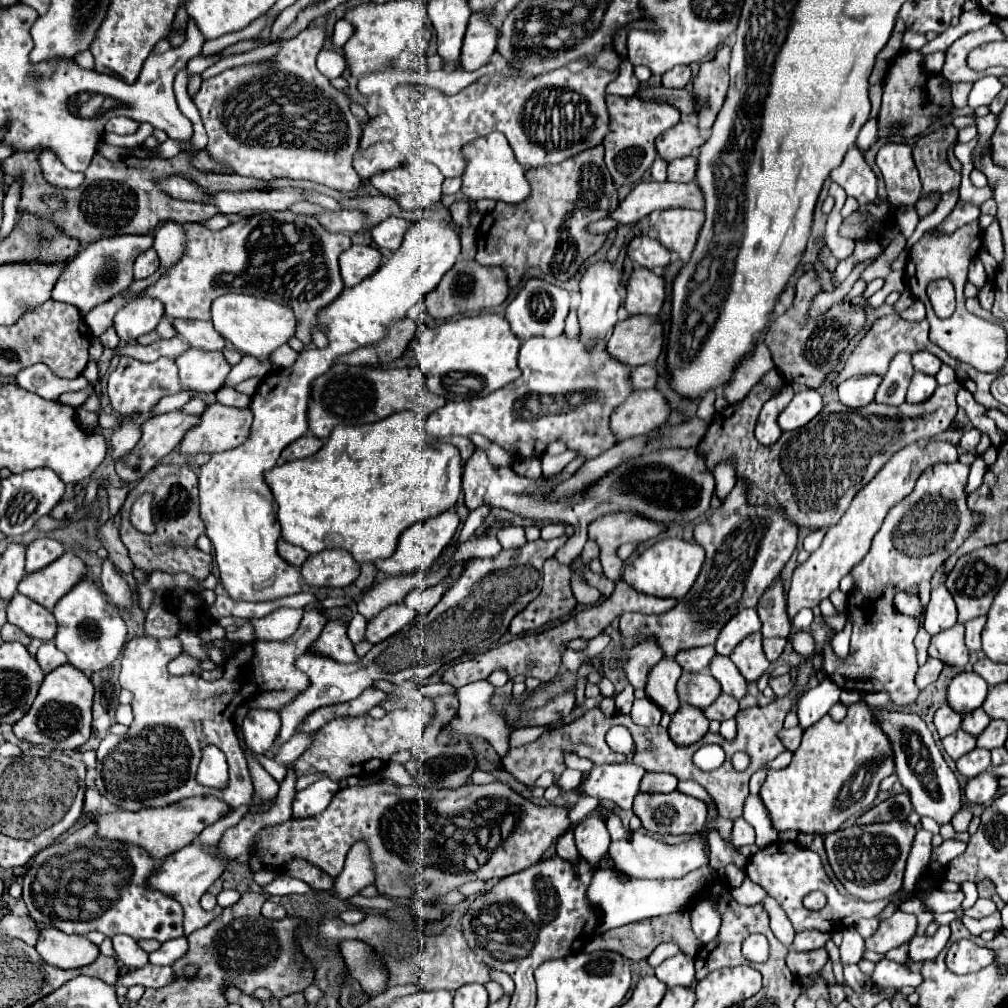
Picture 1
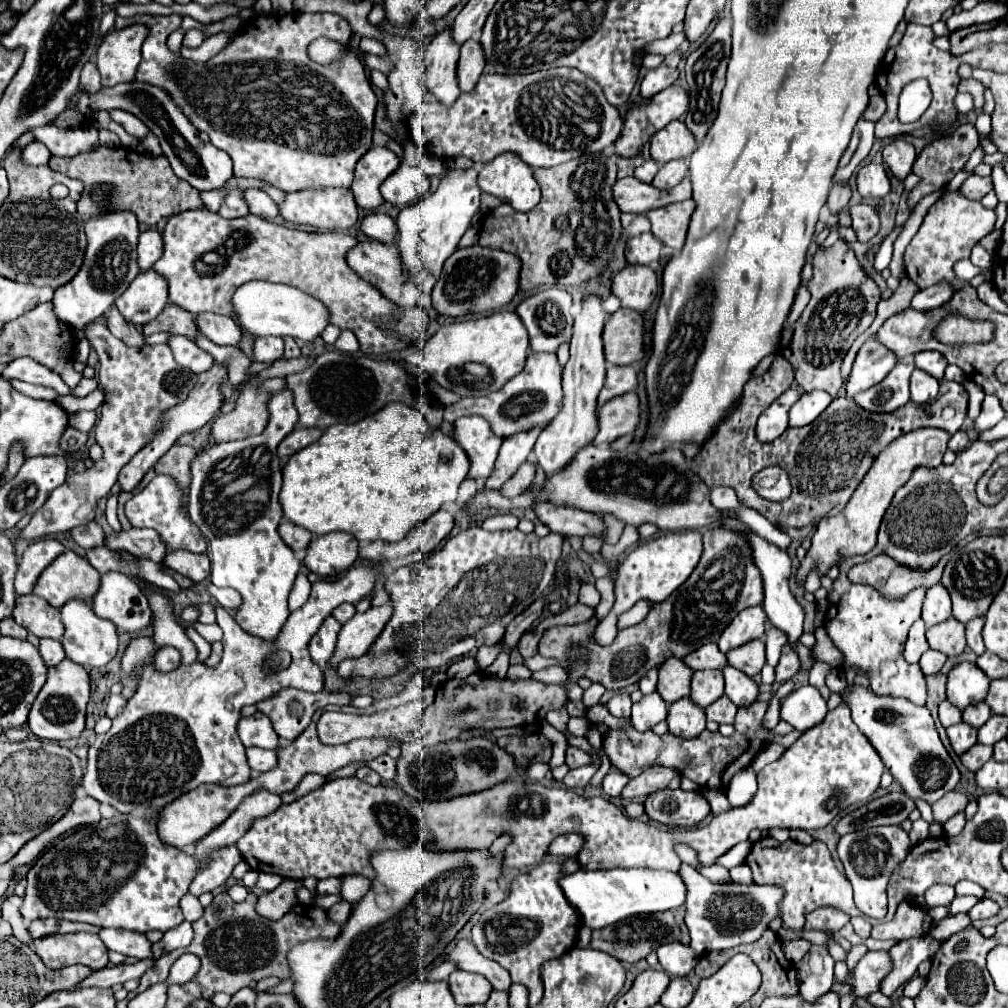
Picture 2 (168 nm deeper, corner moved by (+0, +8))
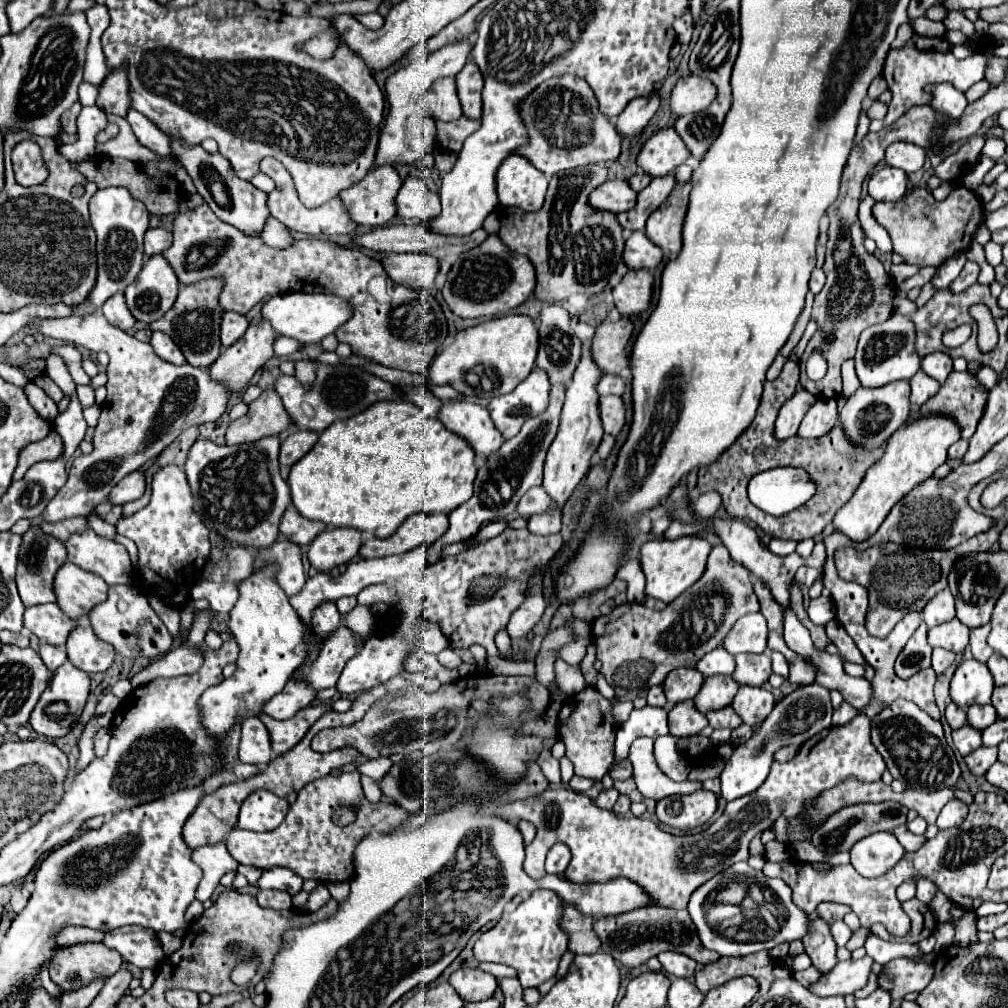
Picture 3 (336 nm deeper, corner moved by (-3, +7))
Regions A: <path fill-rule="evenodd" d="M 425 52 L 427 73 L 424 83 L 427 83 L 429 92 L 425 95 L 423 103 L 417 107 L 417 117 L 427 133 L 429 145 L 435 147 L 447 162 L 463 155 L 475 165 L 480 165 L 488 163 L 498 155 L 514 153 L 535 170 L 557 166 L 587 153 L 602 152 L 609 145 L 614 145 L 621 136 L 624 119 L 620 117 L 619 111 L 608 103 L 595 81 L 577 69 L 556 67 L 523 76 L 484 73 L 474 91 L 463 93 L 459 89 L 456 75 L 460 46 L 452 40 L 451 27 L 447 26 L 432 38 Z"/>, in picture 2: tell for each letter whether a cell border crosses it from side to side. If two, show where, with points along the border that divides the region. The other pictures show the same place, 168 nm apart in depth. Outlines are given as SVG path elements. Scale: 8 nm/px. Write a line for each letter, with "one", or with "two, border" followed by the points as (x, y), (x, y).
A: two, border (428, 92), (447, 106), (452, 104), (462, 92)

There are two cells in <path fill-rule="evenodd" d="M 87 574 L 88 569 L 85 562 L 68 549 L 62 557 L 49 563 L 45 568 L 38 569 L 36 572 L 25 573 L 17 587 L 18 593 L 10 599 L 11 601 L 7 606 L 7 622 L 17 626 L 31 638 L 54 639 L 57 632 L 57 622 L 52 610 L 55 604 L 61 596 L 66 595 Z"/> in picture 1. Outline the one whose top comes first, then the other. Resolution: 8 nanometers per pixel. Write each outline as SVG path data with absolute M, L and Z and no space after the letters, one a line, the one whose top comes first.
M67 549L62 557L45 568L25 573L17 589L21 595L52 611L59 598L66 595L87 574L85 562Z
M16 593L10 600L6 610L7 622L17 626L31 638L54 639L57 622L52 611L21 593Z

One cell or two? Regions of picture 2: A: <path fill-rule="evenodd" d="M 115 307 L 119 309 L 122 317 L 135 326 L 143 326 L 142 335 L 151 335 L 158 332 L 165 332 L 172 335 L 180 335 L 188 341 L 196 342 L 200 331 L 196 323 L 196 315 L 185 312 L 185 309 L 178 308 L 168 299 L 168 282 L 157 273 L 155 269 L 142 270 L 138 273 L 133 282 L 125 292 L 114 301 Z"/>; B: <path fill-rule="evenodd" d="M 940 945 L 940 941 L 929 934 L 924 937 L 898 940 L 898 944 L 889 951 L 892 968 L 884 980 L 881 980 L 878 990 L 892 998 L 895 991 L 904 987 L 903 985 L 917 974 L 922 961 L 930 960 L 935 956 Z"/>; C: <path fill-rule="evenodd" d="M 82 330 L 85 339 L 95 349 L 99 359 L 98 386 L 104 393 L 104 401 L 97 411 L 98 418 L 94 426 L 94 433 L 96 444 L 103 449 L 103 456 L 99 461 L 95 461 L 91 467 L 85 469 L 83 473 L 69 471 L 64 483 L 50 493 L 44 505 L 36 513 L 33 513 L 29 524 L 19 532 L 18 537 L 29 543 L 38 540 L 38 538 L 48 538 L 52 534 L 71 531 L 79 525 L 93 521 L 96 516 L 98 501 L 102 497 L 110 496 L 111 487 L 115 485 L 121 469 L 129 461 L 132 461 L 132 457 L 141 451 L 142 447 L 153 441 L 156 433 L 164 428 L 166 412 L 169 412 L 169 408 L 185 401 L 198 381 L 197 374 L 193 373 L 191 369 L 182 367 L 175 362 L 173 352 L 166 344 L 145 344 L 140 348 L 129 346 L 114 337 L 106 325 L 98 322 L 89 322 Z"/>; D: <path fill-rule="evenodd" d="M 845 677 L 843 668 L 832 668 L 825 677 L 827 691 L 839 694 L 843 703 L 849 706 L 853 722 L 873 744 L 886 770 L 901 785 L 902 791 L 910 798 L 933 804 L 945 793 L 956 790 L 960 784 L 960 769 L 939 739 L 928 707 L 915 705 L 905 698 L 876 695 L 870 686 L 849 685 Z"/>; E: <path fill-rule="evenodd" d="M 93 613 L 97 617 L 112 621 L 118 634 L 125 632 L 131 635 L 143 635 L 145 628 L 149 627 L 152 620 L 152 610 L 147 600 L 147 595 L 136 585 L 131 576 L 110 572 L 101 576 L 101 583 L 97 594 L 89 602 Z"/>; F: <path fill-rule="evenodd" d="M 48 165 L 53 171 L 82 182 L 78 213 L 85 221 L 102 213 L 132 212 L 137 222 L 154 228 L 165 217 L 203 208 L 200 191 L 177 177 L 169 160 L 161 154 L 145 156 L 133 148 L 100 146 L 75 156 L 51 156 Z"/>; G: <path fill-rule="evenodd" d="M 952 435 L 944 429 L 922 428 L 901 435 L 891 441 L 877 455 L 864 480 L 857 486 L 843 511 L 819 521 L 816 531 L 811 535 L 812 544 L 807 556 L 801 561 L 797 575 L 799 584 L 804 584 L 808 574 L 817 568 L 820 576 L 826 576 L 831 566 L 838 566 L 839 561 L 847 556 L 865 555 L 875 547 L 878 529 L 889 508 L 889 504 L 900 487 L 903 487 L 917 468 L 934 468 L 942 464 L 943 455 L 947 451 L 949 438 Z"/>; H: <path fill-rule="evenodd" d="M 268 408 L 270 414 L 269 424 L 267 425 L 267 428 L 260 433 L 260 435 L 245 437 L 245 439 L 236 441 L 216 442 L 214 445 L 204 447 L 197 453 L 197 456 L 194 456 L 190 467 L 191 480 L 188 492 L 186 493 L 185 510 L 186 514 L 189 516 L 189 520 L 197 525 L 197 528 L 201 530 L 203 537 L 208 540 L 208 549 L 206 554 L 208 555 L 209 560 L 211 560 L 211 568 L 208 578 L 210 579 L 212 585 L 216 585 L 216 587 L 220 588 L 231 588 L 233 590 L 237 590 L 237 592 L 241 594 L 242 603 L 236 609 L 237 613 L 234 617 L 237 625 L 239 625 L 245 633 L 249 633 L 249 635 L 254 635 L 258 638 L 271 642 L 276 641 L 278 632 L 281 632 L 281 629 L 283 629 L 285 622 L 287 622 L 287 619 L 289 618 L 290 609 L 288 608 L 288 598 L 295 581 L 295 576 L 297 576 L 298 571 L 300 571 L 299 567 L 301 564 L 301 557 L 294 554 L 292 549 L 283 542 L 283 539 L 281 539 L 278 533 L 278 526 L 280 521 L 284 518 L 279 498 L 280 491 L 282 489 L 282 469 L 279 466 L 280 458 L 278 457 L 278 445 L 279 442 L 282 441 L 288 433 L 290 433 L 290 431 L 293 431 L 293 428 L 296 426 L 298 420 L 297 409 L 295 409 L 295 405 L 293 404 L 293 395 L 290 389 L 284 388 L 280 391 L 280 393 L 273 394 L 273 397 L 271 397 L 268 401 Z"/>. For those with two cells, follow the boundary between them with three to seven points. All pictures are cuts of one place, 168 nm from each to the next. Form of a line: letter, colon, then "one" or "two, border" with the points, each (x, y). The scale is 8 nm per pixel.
A: two, border (169, 302), (153, 318), (141, 325)
B: one
C: one
D: one
E: one
F: one
G: one
H: one

